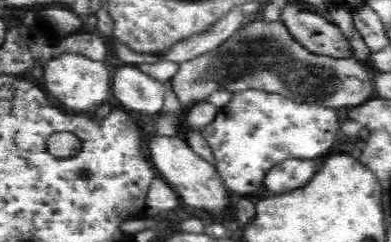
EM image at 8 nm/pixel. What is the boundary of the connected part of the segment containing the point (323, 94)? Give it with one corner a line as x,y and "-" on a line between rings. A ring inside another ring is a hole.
254,21
243,25
226,45
180,64
179,71
170,79
172,91
176,93
181,107
190,107
206,100
215,91
244,91
258,88
266,92
286,96
296,103
318,104
322,107
339,108
358,106
372,95
372,70
357,59
333,59
324,55
311,54
291,33
282,21
-
346,77
360,79
361,91
348,91
342,86

